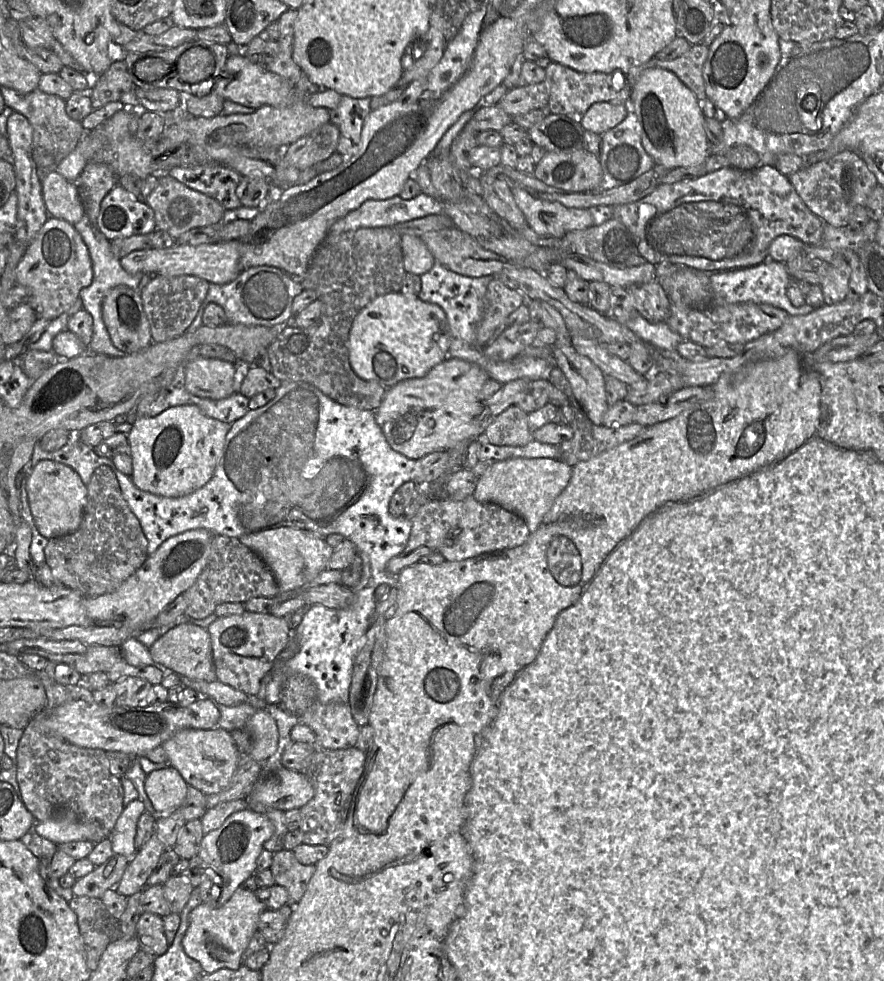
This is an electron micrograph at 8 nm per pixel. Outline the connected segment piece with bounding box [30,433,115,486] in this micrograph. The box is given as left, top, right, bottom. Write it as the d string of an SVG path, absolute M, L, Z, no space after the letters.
M71 433L67 444L55 451L45 451L37 443L34 447L30 466L34 468L43 460L65 464L77 472L82 482L87 486L97 468L106 465L115 471L113 461L110 458L97 456L93 448L79 438L79 433Z

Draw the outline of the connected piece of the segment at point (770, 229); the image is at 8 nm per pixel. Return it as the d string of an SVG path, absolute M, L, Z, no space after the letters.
M760 164L759 166L748 170L728 166L697 178L686 178L675 183L659 185L652 193L638 201L614 206L612 218L622 222L630 230L634 237L639 254L655 266L661 261L668 261L673 264L704 270L726 270L758 265L769 258L768 249L770 244L776 237L783 234L793 236L805 245L818 246L822 243L825 225L825 222L812 213L804 204L788 178L775 166L769 164Z

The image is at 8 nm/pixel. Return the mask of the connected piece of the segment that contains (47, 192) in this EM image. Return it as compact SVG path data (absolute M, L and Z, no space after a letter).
M56 171L42 181L43 198L48 214L74 225L85 215L76 183L68 181Z

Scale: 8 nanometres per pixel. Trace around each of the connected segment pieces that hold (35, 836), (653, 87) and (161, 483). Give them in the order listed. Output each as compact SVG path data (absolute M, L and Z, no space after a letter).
M36 822L20 840L38 859L40 875L47 885L67 902L70 902L74 897L72 889L62 888L59 885L59 879L52 877L50 872L51 862L58 850L58 845L36 832Z
M654 68L632 88L630 101L641 125L641 141L657 166L668 170L701 165L711 154L702 103L671 71Z
M195 405L171 407L155 417L139 415L128 434L133 483L142 491L164 497L196 491L213 476L229 429L230 424L206 416Z

